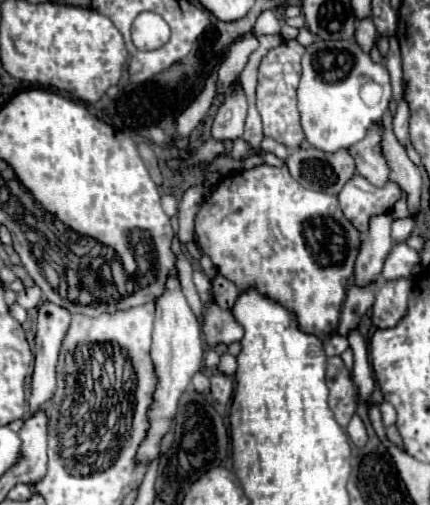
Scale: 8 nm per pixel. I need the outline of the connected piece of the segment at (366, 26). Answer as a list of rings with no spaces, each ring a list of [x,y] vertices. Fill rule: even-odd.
[[[369,16],[369,18],[363,18],[363,20],[357,22],[355,40],[359,42],[359,46],[361,46],[363,50],[371,50],[373,40],[375,40],[375,34],[377,34],[377,30],[375,30],[375,24],[373,24],[371,16]]]

